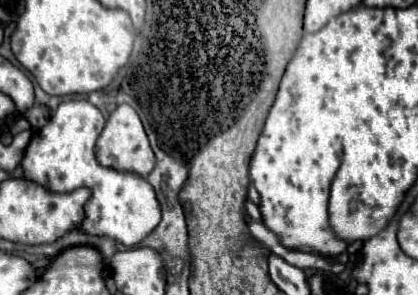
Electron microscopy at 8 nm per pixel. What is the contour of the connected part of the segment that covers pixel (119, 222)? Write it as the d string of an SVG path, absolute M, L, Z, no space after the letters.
M75 99L61 103L49 123L33 133L21 167L25 179L39 183L53 193L69 193L77 187L89 187L93 197L87 203L87 213L99 221L85 221L81 231L89 235L107 235L127 247L133 247L161 221L161 203L145 177L131 171L103 167L97 161L97 139L103 127L103 113L89 101Z

